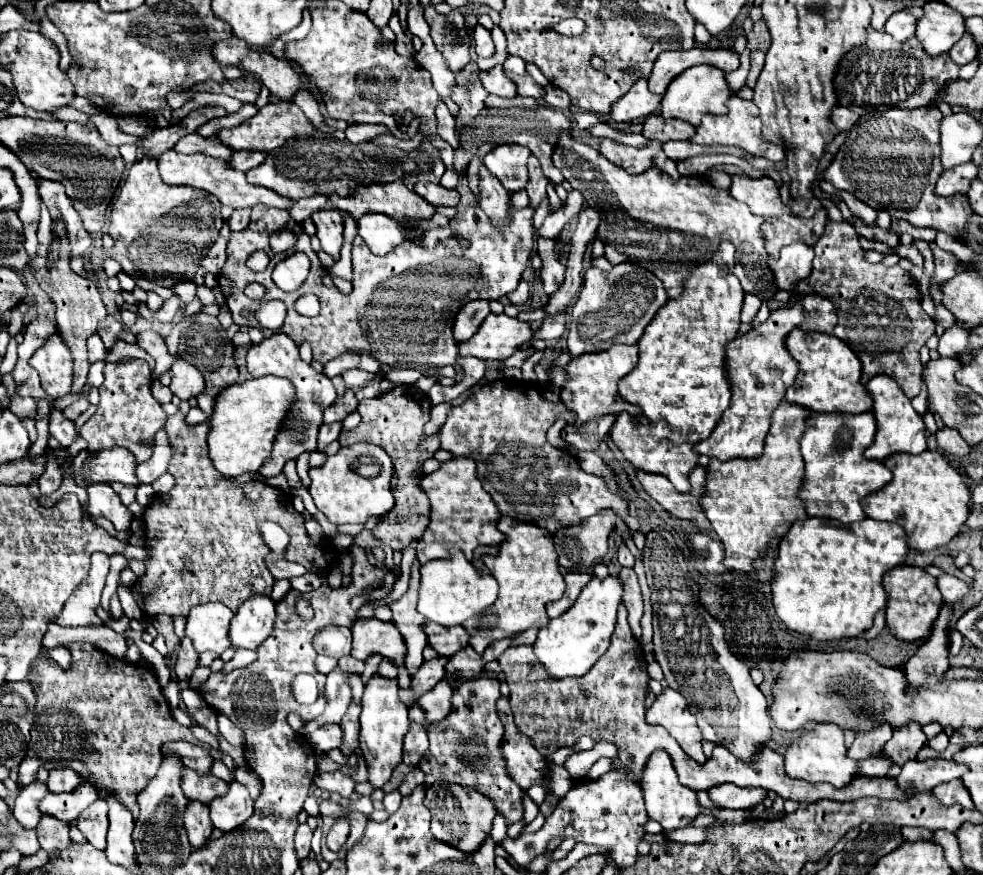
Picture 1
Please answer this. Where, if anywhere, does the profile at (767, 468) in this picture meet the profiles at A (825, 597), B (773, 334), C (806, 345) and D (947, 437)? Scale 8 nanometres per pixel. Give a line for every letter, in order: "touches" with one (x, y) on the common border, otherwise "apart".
A: touches (791, 526)
B: touches (763, 444)
C: touches (797, 405)
D: apart

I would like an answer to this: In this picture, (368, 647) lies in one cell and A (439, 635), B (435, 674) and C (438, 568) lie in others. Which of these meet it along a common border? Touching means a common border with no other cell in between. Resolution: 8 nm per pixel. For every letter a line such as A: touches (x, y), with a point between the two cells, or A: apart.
A: apart
B: touches (409, 684)
C: apart

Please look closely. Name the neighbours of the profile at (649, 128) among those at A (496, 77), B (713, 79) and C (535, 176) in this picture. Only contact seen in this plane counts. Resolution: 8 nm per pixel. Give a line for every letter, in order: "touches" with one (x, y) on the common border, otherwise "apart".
A: apart
B: touches (676, 118)
C: apart

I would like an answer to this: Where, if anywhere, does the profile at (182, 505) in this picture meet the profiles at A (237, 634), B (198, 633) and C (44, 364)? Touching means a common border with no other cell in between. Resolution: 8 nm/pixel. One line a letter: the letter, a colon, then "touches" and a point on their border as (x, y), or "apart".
A: touches (250, 597)
B: touches (211, 602)
C: apart

